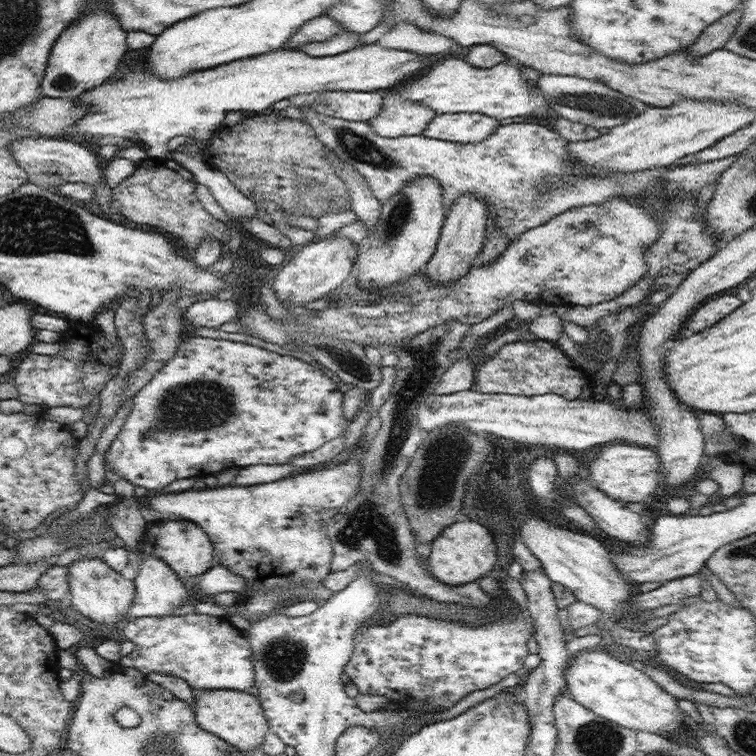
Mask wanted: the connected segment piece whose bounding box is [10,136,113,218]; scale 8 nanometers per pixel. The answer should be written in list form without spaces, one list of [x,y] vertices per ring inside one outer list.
[[[22,137],[10,143],[14,160],[27,172],[27,181],[46,187],[58,189],[62,183],[88,183],[95,188],[93,200],[102,208],[102,215],[112,216],[112,189],[105,185],[104,174],[98,168],[98,152],[94,147],[86,147],[83,143],[70,141],[68,138]]]

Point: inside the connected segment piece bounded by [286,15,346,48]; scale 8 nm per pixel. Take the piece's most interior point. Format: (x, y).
(321, 28)

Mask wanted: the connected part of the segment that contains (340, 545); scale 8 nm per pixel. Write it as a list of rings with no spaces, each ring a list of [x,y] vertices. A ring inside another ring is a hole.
[[[448,321],[390,345],[390,350],[398,356],[398,363],[393,366],[395,377],[391,395],[378,413],[382,421],[381,428],[374,440],[366,444],[366,452],[360,461],[357,493],[348,499],[343,511],[334,516],[328,526],[333,543],[330,571],[346,570],[360,560],[368,559],[378,574],[391,576],[412,590],[430,596],[432,600],[486,608],[492,604],[492,598],[477,581],[450,586],[432,576],[425,554],[419,551],[419,542],[410,529],[399,487],[402,475],[422,441],[424,430],[418,425],[418,408],[427,396],[434,393],[452,362],[448,354],[458,348],[470,327],[470,323]]]

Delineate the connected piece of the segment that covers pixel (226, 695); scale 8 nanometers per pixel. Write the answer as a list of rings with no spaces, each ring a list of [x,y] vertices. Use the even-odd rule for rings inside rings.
[[[204,690],[195,693],[194,716],[205,731],[232,744],[240,753],[248,753],[262,745],[270,728],[258,697],[238,690]]]

